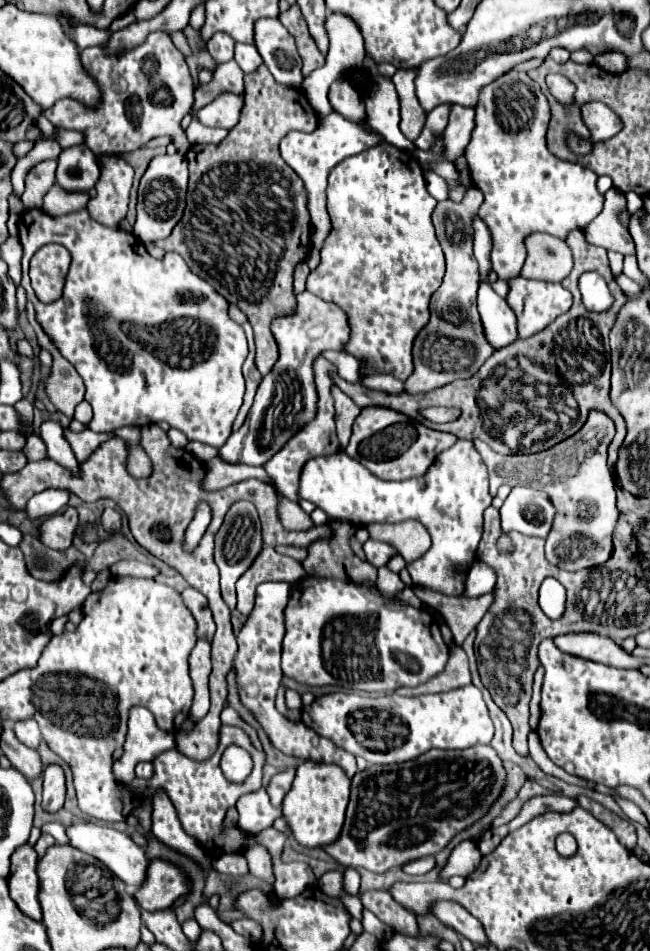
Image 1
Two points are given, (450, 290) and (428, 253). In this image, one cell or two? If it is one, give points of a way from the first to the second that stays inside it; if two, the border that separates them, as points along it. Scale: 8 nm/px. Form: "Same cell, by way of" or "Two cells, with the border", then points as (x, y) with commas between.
Two cells, with the border (418, 334), (429, 322), (429, 303), (432, 294), (442, 285), (443, 277), (445, 276), (445, 256), (431, 219), (437, 201)

